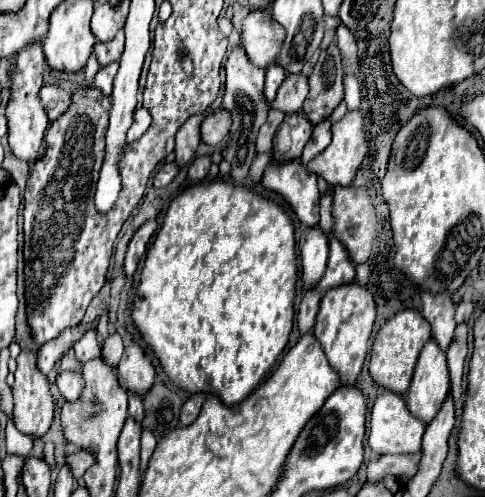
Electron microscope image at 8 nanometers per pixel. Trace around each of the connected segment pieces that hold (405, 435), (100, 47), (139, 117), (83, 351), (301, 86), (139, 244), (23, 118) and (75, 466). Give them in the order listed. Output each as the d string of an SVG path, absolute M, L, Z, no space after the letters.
M386 390L384 394L380 394L376 398L376 402L372 406L368 444L378 454L412 454L422 448L424 430L426 430L426 424L410 414L404 396Z
M118 30L114 40L96 42L96 46L94 46L94 52L96 52L100 66L106 66L106 64L118 60L122 56L122 50L124 50L124 30Z
M144 107L137 108L134 113L134 120L128 130L128 144L132 144L132 142L136 142L136 140L140 140L142 138L142 134L148 130L152 121L152 117L148 110Z
M94 329L88 334L84 334L84 338L74 344L74 352L80 362L88 362L92 358L98 358L100 356L100 342L98 342L97 331Z
M288 74L278 90L276 100L272 102L272 108L278 108L286 114L300 112L306 94L308 94L306 76L304 74Z
M156 220L146 222L146 224L140 226L140 228L136 230L136 234L132 236L132 240L130 240L130 244L128 244L128 250L126 250L126 260L124 260L124 276L126 276L128 280L134 278L136 268L138 268L140 260L142 260L144 254L146 254L146 248L148 248L148 242L150 242L154 230L156 230Z
M32 44L26 50L22 50L16 56L16 66L14 66L14 86L10 94L10 102L6 108L6 118L8 118L8 142L10 150L18 160L24 160L28 164L34 164L44 156L46 150L46 130L48 130L48 118L46 112L38 100L38 90L42 86L42 72L44 72L44 54L42 54L42 44Z
M82 450L82 452L78 452L78 454L70 454L66 460L70 460L70 464L72 464L72 474L77 481L84 476L84 472L86 472L92 464L96 464L94 454L90 454L90 452L86 452L86 450Z

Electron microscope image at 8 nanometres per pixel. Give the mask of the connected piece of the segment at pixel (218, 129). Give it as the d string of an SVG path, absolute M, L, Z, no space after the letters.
M220 108L214 114L204 118L204 122L200 126L202 140L210 146L216 146L230 134L230 126L232 126L232 114L228 114L228 110Z

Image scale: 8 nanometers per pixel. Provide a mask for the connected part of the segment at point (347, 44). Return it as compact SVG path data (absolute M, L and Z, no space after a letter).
M340 24L336 28L336 42L338 42L338 48L340 48L340 52L342 52L342 56L346 60L350 60L350 58L356 56L356 40L354 40L354 34L344 24Z

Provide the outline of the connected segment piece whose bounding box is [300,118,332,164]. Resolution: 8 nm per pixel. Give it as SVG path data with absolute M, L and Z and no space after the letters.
M324 118L324 122L318 122L312 130L312 138L308 140L308 144L304 146L304 152L302 152L302 158L304 164L308 164L316 154L320 154L328 144L330 144L330 128L332 128L332 120L330 118Z

